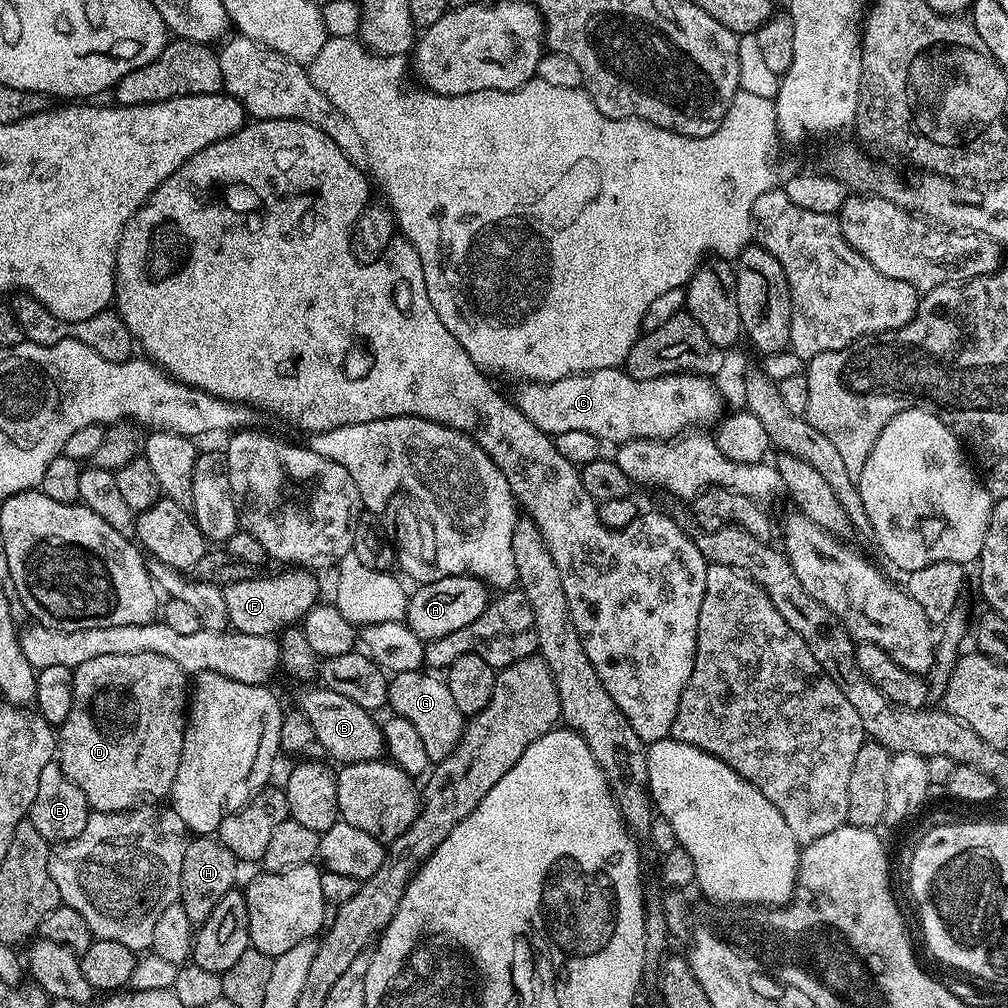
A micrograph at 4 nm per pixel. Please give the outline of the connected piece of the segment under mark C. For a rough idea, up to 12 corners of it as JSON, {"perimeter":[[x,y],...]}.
{"perimeter":[[603,368],[517,383],[553,438],[670,440],[719,421],[709,377]]}

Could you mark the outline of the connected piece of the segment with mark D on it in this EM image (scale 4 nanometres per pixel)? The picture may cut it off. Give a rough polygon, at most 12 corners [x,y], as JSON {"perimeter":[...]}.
{"perimeter":[[162,654],[72,674],[60,769],[92,812],[169,795],[190,680]]}

